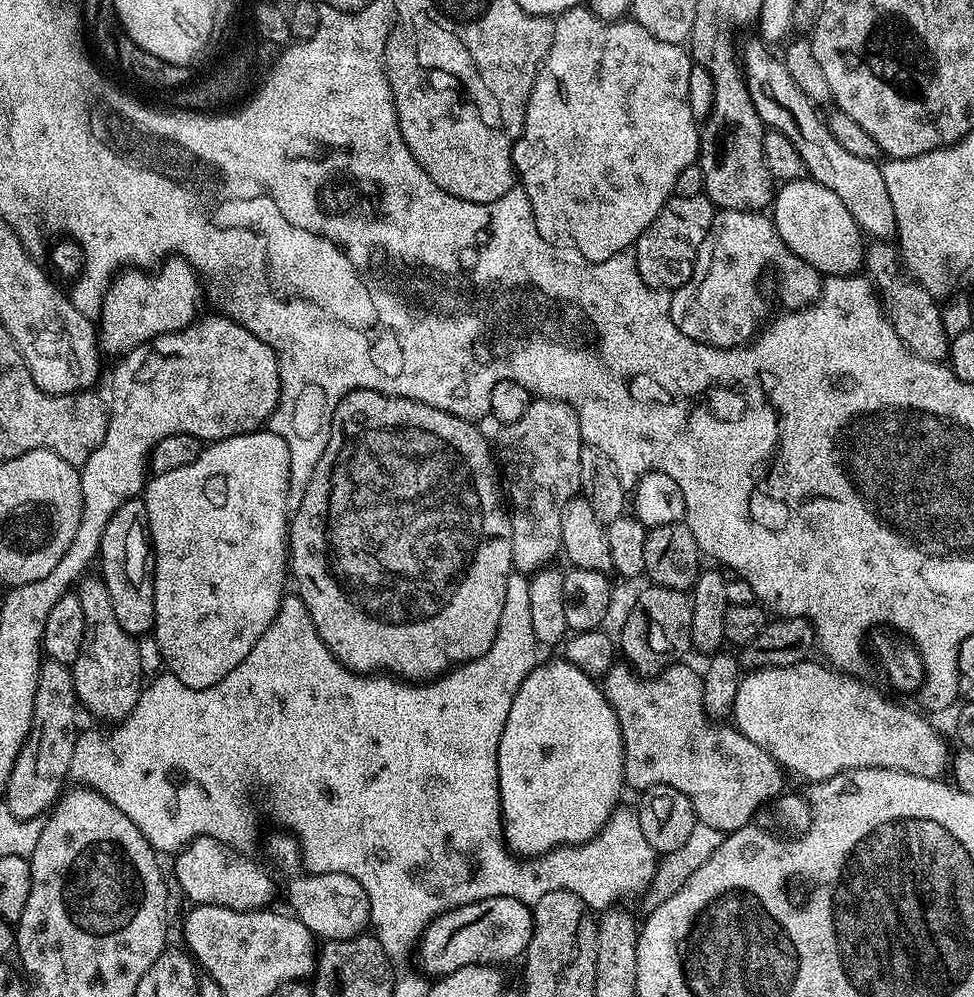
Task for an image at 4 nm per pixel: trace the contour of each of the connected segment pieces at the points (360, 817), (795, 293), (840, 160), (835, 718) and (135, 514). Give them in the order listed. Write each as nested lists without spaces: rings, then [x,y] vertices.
[[[514,574],[506,582],[506,602],[502,602],[502,618],[500,629],[496,632],[494,642],[486,654],[453,667],[438,676],[423,682],[405,682],[391,674],[365,674],[348,668],[328,648],[326,642],[318,634],[314,622],[310,618],[310,610],[306,608],[299,595],[285,595],[280,604],[274,622],[254,642],[250,654],[226,674],[214,686],[209,688],[191,688],[181,682],[177,676],[163,674],[152,685],[145,687],[140,693],[134,710],[125,718],[109,736],[103,736],[96,728],[88,728],[79,733],[74,746],[71,779],[81,785],[101,792],[128,818],[142,830],[142,834],[156,849],[157,853],[175,853],[197,836],[213,836],[215,840],[236,842],[244,840],[252,832],[252,800],[248,797],[248,780],[264,780],[268,787],[268,800],[276,811],[276,816],[291,830],[298,841],[298,852],[309,873],[313,872],[345,872],[352,876],[366,890],[370,910],[372,911],[371,927],[374,934],[382,942],[382,950],[386,950],[389,960],[399,962],[408,955],[413,955],[424,929],[435,916],[442,915],[459,904],[469,904],[475,900],[485,900],[487,896],[513,896],[525,902],[534,902],[542,898],[550,890],[565,888],[578,894],[592,910],[604,910],[615,905],[619,896],[636,896],[643,888],[647,889],[656,873],[658,853],[646,842],[646,834],[642,834],[642,826],[638,826],[638,818],[631,807],[620,806],[613,811],[603,828],[584,844],[553,848],[535,858],[517,858],[504,843],[504,821],[500,818],[500,791],[498,790],[498,742],[502,738],[502,726],[506,726],[506,714],[510,714],[510,702],[514,702],[514,694],[518,694],[518,686],[530,674],[530,670],[538,663],[536,648],[538,641],[534,622],[530,619],[530,586],[529,577]]]
[[[733,208],[717,211],[698,250],[690,278],[673,291],[668,300],[674,326],[678,326],[682,334],[699,340],[702,344],[713,344],[716,348],[738,348],[749,343],[757,335],[761,327],[760,319],[764,316],[764,300],[760,297],[760,275],[768,263],[772,263],[780,275],[780,300],[785,304],[785,309],[807,308],[808,305],[815,304],[816,299],[822,295],[821,273],[816,272],[814,266],[798,258],[784,245],[778,230],[763,211],[743,212]]]
[[[759,38],[746,41],[744,52],[742,48],[742,71],[748,82],[754,110],[758,110],[758,118],[765,129],[786,134],[786,138],[794,142],[794,150],[798,150],[798,154],[802,154],[802,162],[806,162],[808,176],[842,198],[846,210],[850,210],[850,215],[854,217],[854,222],[858,222],[865,237],[879,241],[895,237],[898,225],[894,218],[894,206],[890,203],[890,193],[886,191],[886,178],[882,178],[881,165],[876,160],[850,154],[834,139],[827,123],[816,117],[817,105],[808,100],[802,90],[798,90],[798,82],[790,78],[790,70],[786,70],[783,59],[772,54],[773,49]]]
[[[805,658],[801,660],[800,663],[791,664],[785,668],[758,668],[745,671],[740,677],[738,694],[734,698],[734,706],[730,713],[731,719],[734,721],[734,727],[746,738],[750,738],[750,742],[754,742],[759,748],[766,750],[766,754],[770,754],[774,757],[781,768],[787,770],[791,775],[793,772],[796,776],[805,776],[805,781],[808,782],[825,780],[834,774],[845,772],[851,768],[893,768],[899,772],[918,774],[922,778],[930,778],[931,780],[945,775],[946,767],[950,762],[948,744],[936,733],[935,726],[932,725],[926,717],[919,716],[912,708],[903,708],[902,705],[895,704],[892,700],[887,700],[878,689],[871,688],[870,685],[863,684],[860,680],[855,680],[855,678],[852,677],[855,675],[845,674],[843,671],[837,670],[832,666],[823,668],[822,665],[811,664],[810,661],[811,659]]]
[[[137,498],[122,502],[118,510],[106,522],[106,534],[102,534],[98,572],[104,581],[106,590],[110,590],[110,606],[114,606],[114,618],[118,618],[118,626],[126,630],[133,638],[140,638],[143,632],[153,631],[156,615],[154,614],[154,570],[156,561],[152,558],[152,537],[148,534],[148,515],[143,499]]]

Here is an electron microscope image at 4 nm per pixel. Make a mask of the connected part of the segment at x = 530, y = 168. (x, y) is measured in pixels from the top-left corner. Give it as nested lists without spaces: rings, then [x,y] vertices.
[[[587,7],[567,8],[555,17],[552,26],[552,41],[544,56],[544,63],[536,74],[536,80],[528,95],[525,106],[524,130],[522,143],[525,148],[525,164],[519,165],[518,180],[524,192],[530,198],[532,217],[538,226],[538,234],[552,244],[561,244],[577,248],[587,260],[602,262],[606,258],[614,258],[614,254],[627,252],[654,222],[656,215],[664,209],[664,204],[676,191],[678,174],[686,170],[686,166],[697,163],[700,154],[700,128],[698,120],[692,117],[692,100],[688,95],[692,92],[692,68],[694,61],[689,49],[683,43],[660,41],[648,33],[642,25],[632,18],[618,20],[602,20]]]

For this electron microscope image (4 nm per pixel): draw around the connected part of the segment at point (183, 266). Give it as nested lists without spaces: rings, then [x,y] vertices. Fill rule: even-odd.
[[[175,254],[167,257],[155,270],[129,266],[117,271],[102,298],[98,317],[99,347],[105,353],[108,351],[112,358],[119,358],[155,336],[187,328],[198,316],[199,282],[196,269],[183,256]]]

